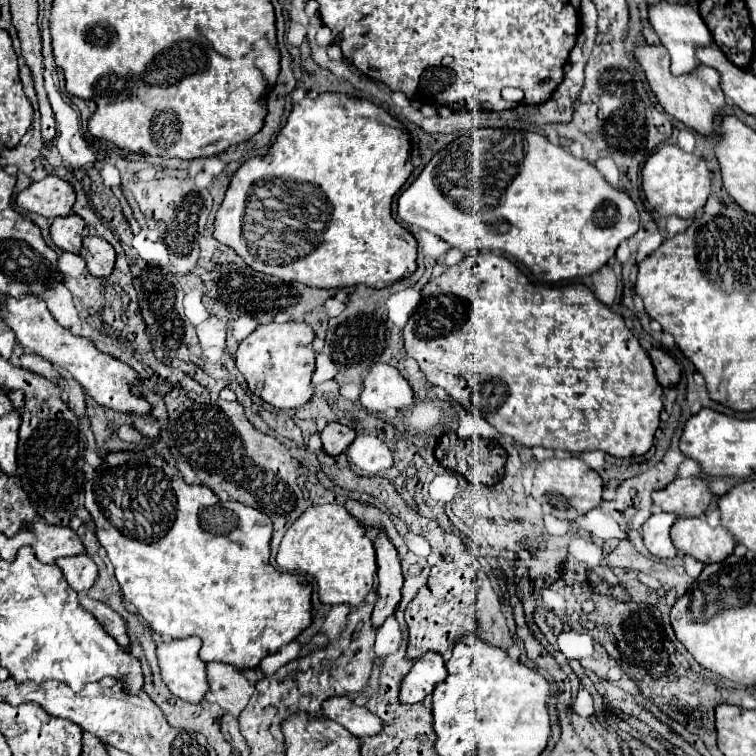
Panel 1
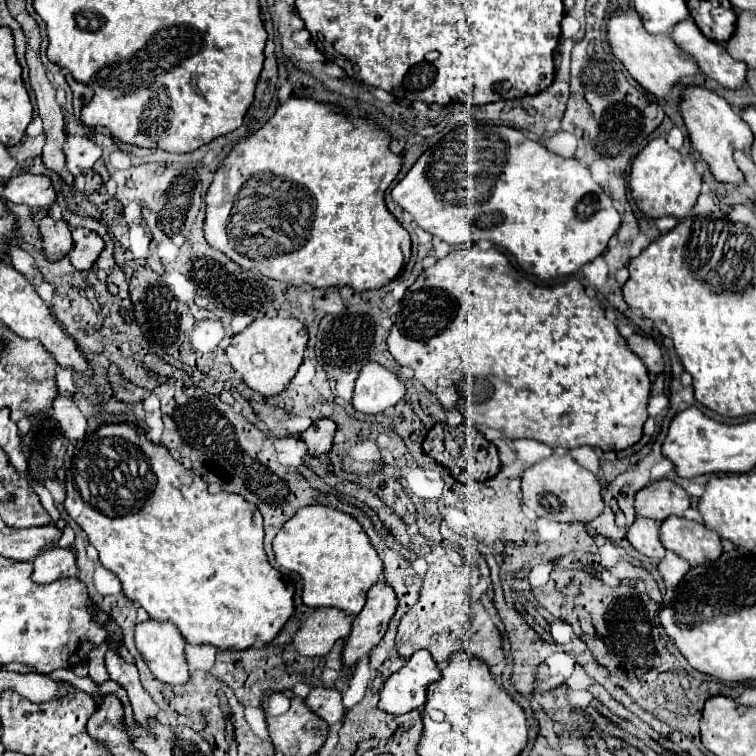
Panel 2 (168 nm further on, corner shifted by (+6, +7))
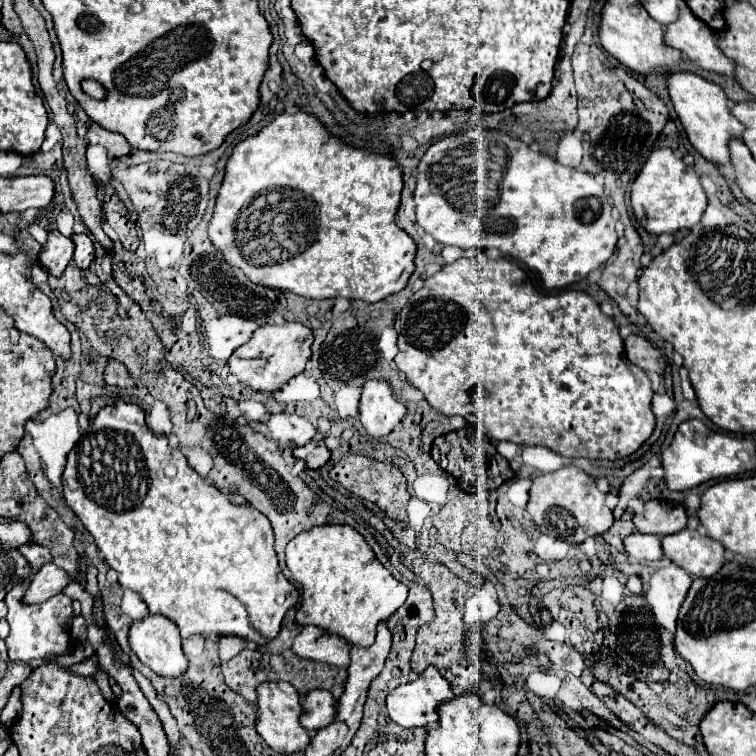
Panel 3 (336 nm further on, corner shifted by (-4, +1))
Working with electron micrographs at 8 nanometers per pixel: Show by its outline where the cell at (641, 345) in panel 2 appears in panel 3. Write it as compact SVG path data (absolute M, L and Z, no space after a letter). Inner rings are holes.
M630 335L628 339L624 339L624 347L630 363L638 365L644 371L654 371L658 375L664 375L666 369L664 355L648 339L640 335Z

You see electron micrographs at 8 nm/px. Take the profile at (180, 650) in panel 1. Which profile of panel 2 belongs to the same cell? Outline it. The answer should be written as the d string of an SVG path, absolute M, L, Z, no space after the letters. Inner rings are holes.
M148 619L136 623L134 641L150 667L152 675L168 685L186 683L188 663L184 659L186 641L178 635L178 629L170 621Z

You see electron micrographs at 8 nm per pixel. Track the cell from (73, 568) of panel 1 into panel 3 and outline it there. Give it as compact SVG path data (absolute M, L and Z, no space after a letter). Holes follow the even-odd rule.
M46 563L36 575L32 575L30 589L24 595L26 603L44 603L46 599L58 595L74 577L68 577L64 569L56 567L54 563Z

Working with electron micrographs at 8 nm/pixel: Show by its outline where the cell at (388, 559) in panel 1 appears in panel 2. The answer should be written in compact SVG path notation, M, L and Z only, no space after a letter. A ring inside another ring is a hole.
M384 581L374 585L364 609L352 621L352 631L346 637L342 663L348 671L354 671L356 665L372 653L388 629L388 621L396 611L398 599L390 585Z

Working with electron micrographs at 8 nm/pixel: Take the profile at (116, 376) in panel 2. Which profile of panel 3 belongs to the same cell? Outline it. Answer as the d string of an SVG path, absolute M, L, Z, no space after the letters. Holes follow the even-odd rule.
M110 359L108 365L106 365L106 371L104 371L104 379L108 385L114 385L114 387L134 387L134 379L130 377L130 373L126 371L126 367L122 363L118 363L116 359Z

